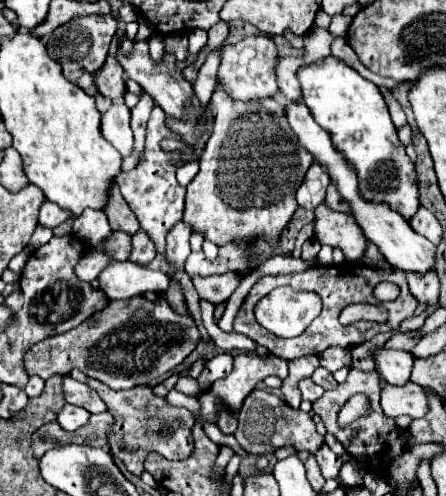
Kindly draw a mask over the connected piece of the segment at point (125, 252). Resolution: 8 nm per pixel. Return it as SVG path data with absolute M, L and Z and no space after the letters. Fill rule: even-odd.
M115 231L107 241L107 253L117 261L127 261L131 255L131 235L123 235L123 231Z

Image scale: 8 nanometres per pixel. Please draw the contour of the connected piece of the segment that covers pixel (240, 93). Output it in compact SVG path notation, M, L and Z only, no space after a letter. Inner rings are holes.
M261 33L253 37L245 37L235 45L221 47L221 63L217 73L217 89L227 91L235 101L249 101L249 99L265 99L275 97L279 91L277 83L277 63L279 63L279 49L271 35Z

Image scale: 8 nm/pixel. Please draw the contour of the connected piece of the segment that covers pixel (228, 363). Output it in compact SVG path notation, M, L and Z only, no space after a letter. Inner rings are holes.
M231 353L215 355L211 361L205 363L205 369L201 371L201 381L205 381L207 385L211 385L217 379L227 377L231 373L231 367L233 367L233 355Z

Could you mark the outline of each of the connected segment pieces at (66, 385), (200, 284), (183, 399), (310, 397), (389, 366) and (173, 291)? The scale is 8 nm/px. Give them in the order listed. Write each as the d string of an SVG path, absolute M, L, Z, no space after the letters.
M69 375L63 379L63 391L65 391L67 403L85 407L89 413L103 413L103 411L107 411L107 405L103 403L103 399L99 399L99 395L91 387L71 379Z
M223 273L223 275L211 275L211 277L199 277L197 274L189 275L199 297L207 299L211 303L223 303L229 299L229 295L237 289L241 283L241 277L235 273Z
M175 389L165 395L165 401L167 401L167 405L171 405L171 407L185 407L185 409L189 409L189 411L199 411L199 409L197 409L199 403L195 401L195 397L183 395L183 393L175 391Z
M309 377L299 381L299 391L301 391L303 399L307 399L307 401L315 401L315 399L319 399L323 395L323 387L315 385Z
M381 345L373 349L371 357L387 383L405 385L409 381L411 363L415 363L415 357L411 353L399 349L387 349L385 345Z
M169 275L169 277L171 277L171 287L165 291L167 301L171 303L171 307L175 307L175 311L179 311L179 313L187 313L187 303L185 303L183 291L181 291L179 283L175 281L175 277L173 277L173 275Z

